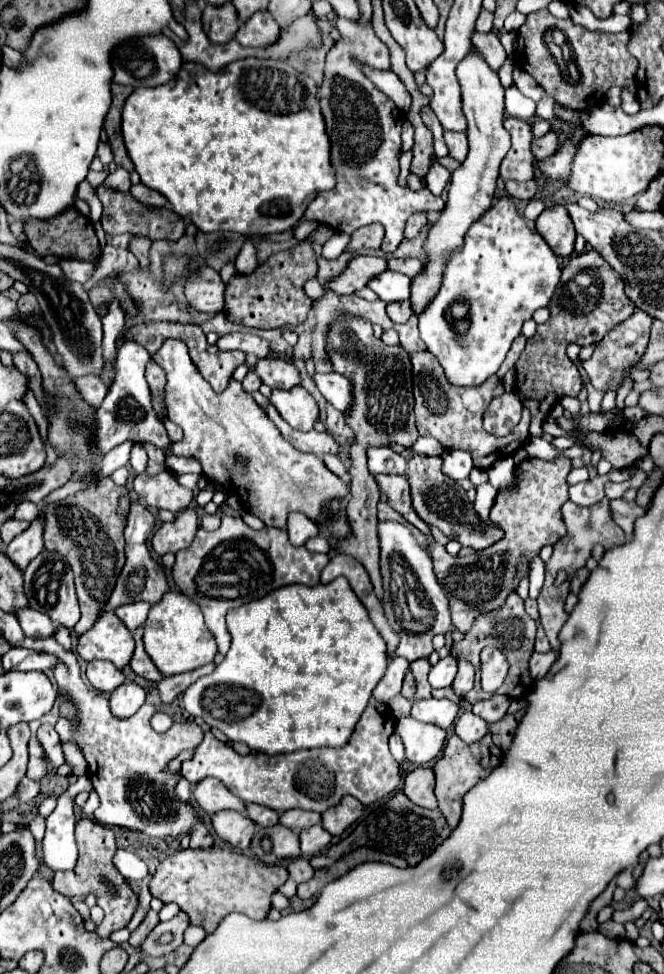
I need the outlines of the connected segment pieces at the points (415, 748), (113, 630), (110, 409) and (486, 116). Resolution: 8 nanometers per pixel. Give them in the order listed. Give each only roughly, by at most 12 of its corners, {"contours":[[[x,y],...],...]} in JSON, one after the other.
{"contours":[[[398,718],[396,732],[406,746],[406,760],[434,760],[446,730],[434,724]],[[102,612],[78,638],[78,654],[124,668],[132,632],[114,612]],[[118,348],[116,380],[96,410],[92,444],[172,444],[144,378],[150,354]],[[472,46],[458,64],[470,152],[412,280],[412,310],[488,208],[510,150],[504,88]]]}

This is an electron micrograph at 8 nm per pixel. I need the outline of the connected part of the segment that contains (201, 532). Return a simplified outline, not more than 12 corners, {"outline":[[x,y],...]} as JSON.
{"outline":[[240,516],[176,554],[180,592],[218,652],[224,616],[288,584],[316,586],[328,554]]}

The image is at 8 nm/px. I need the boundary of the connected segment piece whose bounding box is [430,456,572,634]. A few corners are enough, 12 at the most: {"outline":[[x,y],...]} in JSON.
{"outline":[[526,458],[490,520],[504,538],[472,556],[430,546],[452,626],[500,608],[566,534],[572,460]]}

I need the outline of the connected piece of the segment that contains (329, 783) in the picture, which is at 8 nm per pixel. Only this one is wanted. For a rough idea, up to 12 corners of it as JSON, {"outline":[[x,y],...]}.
{"outline":[[370,698],[342,748],[242,756],[206,732],[182,776],[322,814],[400,786],[394,716]]}

